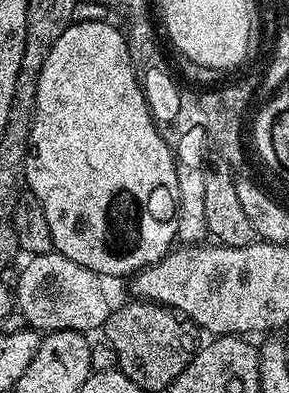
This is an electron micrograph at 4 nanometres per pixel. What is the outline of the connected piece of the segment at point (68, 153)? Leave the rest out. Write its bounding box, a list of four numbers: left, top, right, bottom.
[28,21,179,279]

